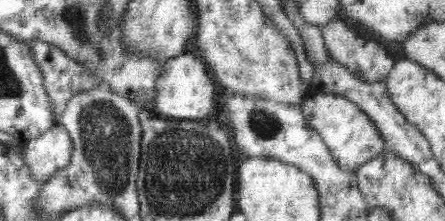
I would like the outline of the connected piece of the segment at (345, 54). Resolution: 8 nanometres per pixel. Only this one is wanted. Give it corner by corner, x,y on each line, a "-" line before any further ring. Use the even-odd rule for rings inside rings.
341,17
335,20
331,19
321,29
329,58
345,64
347,70
357,76
359,80
365,80
365,82
381,81
393,69
395,59
389,54
387,48
381,46
377,39
367,36
359,28
351,25
346,19

